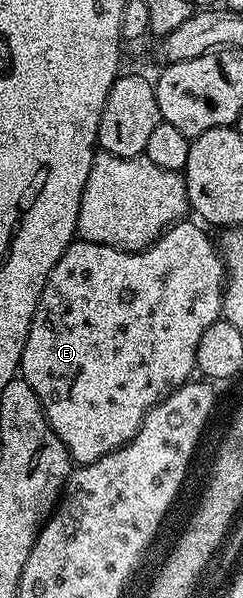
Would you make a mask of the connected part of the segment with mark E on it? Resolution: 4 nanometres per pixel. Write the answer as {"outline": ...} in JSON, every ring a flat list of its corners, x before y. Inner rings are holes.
{"outline":[[184,218,179,223,172,224,150,248,144,248,142,252,126,252,113,246,76,238,65,250,65,254,61,254,61,258,53,266,41,290,41,298,31,319,27,341,23,347,23,357,19,359,19,367,22,379,27,380,29,386,33,386,37,398,42,402,49,426,53,426,57,438,61,438,61,442,67,447,67,453,76,465,97,462,97,458,117,450,123,444,128,444,137,434,148,410,160,404,182,384,188,383,196,371,197,342,201,342,203,331,221,316,225,269,216,241,212,237,210,240,198,228,200,227,198,223,190,224,189,221,190,219]]}

